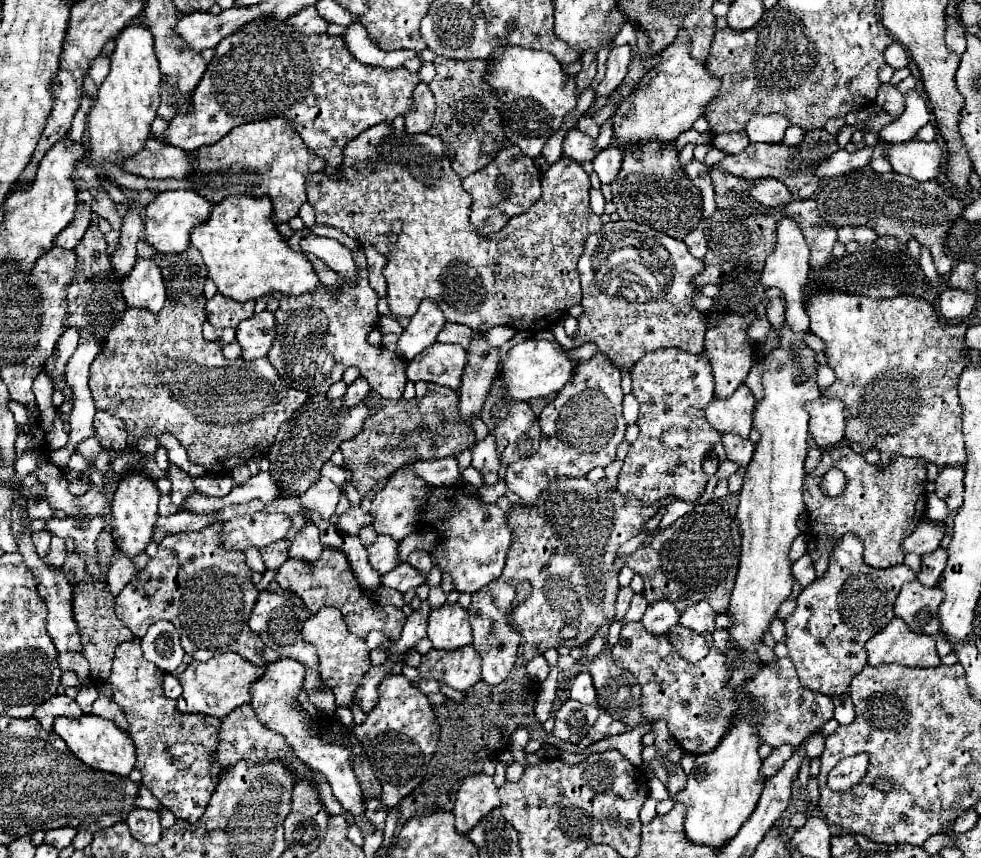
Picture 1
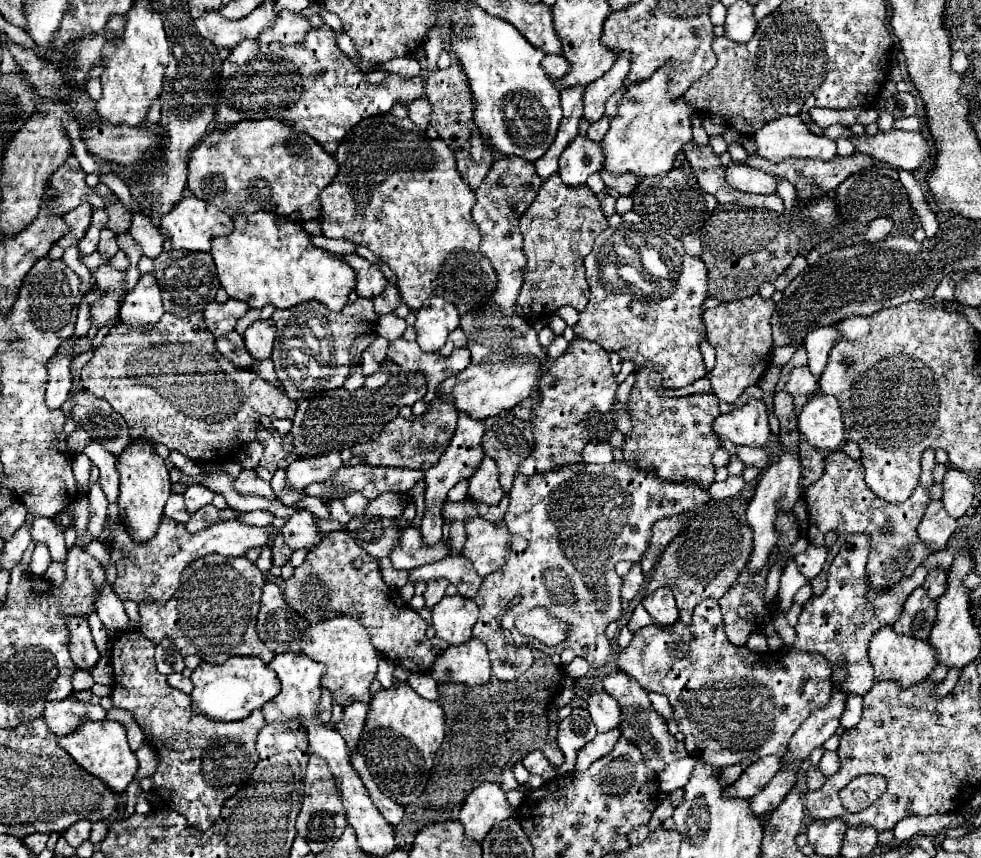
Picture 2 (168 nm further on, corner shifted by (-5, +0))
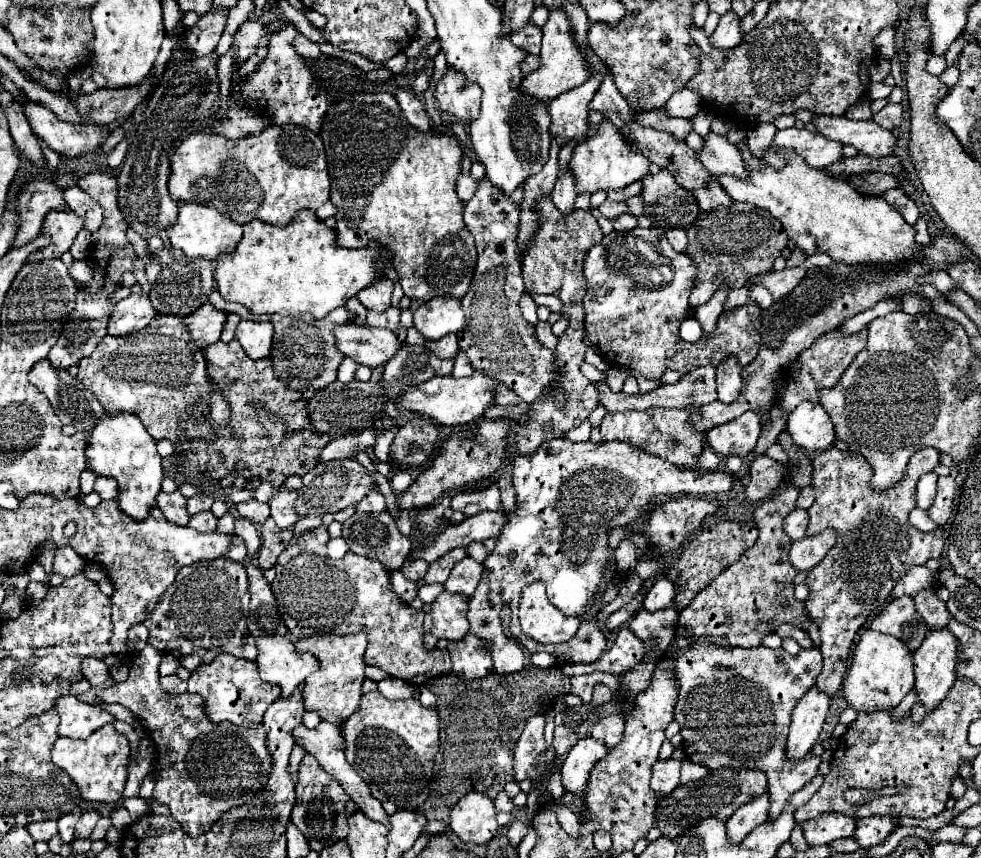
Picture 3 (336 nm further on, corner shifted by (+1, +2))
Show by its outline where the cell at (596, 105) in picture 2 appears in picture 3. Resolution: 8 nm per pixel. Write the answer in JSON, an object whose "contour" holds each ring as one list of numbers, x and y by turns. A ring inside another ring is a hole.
{"contour":[[592,74,582,86,568,90,554,100,548,102,550,110,550,134,558,138,560,146,568,144,570,140,582,142,588,130,588,102,596,94,602,74]]}

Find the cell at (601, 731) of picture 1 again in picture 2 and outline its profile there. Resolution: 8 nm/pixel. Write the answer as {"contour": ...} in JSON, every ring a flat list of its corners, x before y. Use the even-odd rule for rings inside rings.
{"contour":[[612,730,612,732,598,732,594,736,594,740,590,740,576,758,576,770,586,770,594,760,598,760,600,756,606,756,608,752,612,752,616,740,620,738,620,730]]}

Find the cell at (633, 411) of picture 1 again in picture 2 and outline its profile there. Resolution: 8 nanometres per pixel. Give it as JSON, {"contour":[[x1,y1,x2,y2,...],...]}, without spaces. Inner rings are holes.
{"contour":[[630,374,622,384,620,384,620,390,618,390,618,402,628,410,630,408,630,392,634,388,634,374]]}

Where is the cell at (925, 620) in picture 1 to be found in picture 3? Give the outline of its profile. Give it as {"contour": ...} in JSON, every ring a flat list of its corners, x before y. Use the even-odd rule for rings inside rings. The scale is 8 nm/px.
{"contour":[[910,596,894,598,870,624,870,630,892,634,900,642,908,646,910,652,914,652,926,638,928,626,922,622,922,616,918,616,914,608,914,600]]}

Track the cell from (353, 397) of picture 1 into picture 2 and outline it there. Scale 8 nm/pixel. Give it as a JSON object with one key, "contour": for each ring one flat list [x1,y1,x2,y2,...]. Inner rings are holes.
{"contour":[[380,368,380,370,376,370,374,374,370,374,370,376,366,378,366,382,364,382,364,388,368,388,368,390,374,390,374,388,382,386,384,382,388,382,388,374,384,374,384,370]]}

